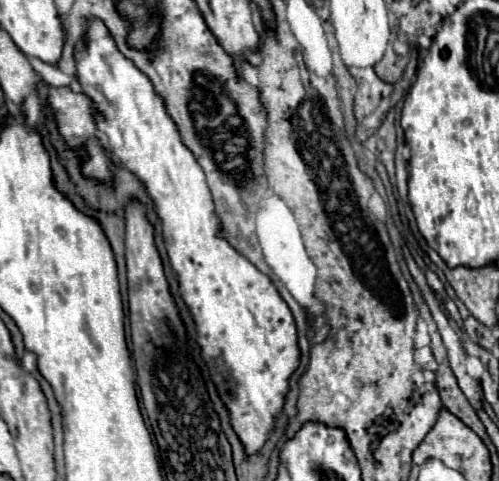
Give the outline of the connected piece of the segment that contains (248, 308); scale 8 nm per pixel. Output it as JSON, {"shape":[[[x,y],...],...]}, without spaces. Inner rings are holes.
{"shape":[[[88,18],[84,40],[78,42],[74,58],[82,94],[86,94],[90,102],[94,102],[94,110],[98,110],[98,128],[108,140],[108,150],[128,170],[140,176],[150,196],[154,198],[156,212],[162,218],[164,226],[168,256],[174,272],[178,272],[180,294],[192,310],[202,354],[208,354],[210,376],[226,408],[230,410],[230,422],[234,432],[246,446],[246,452],[252,454],[268,440],[272,424],[280,414],[284,396],[288,392],[288,378],[298,368],[300,350],[290,308],[286,306],[286,302],[282,300],[282,296],[266,274],[262,274],[242,254],[238,254],[226,240],[218,238],[220,220],[214,214],[214,202],[202,168],[198,166],[194,154],[190,154],[190,150],[184,146],[178,134],[178,126],[170,118],[170,114],[166,114],[162,96],[154,90],[150,78],[142,74],[142,70],[138,70],[138,66],[134,66],[134,62],[130,62],[118,50],[112,34],[100,18]]]}

